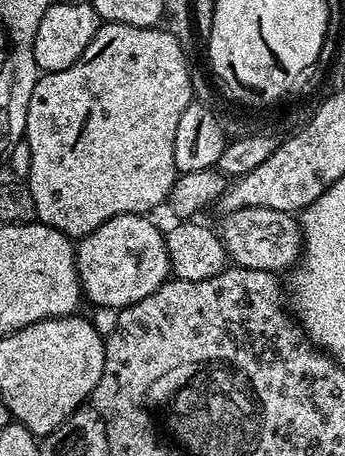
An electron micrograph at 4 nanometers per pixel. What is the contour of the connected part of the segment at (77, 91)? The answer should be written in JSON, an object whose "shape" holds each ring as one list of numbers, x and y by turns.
{"shape":[[104,22,96,31,94,40,86,44,86,52,82,52,82,56,78,56,78,60,74,60,70,68,62,68,53,74,41,73,38,84,34,84,34,92,30,95,24,129,24,138,30,148,30,172,26,184,30,188,30,196,34,196,34,208,39,221,62,232,67,238,79,240,94,232,94,228,106,224,106,220,114,220,114,216,147,215,152,212,148,210,154,209,155,206,163,207,167,203,168,194,178,177,174,164,174,136,178,132,178,120,182,120,182,112,186,112,186,108,194,102,188,62,190,62,189,55,184,53,179,40,166,28]]}

